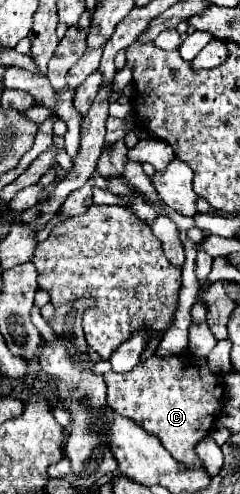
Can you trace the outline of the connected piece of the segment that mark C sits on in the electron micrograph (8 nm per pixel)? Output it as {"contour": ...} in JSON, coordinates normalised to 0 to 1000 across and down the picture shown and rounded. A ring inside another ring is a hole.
{"contour":[[[758,719],[758,723],[625,723],[608,735],[567,739],[533,755],[442,755],[442,816],[500,832],[500,840],[567,852],[608,877],[667,889],[708,921],[775,945],[833,949],[842,933],[817,917],[817,901],[867,885],[892,852],[925,828],[925,767],[892,759],[858,727]]]}

